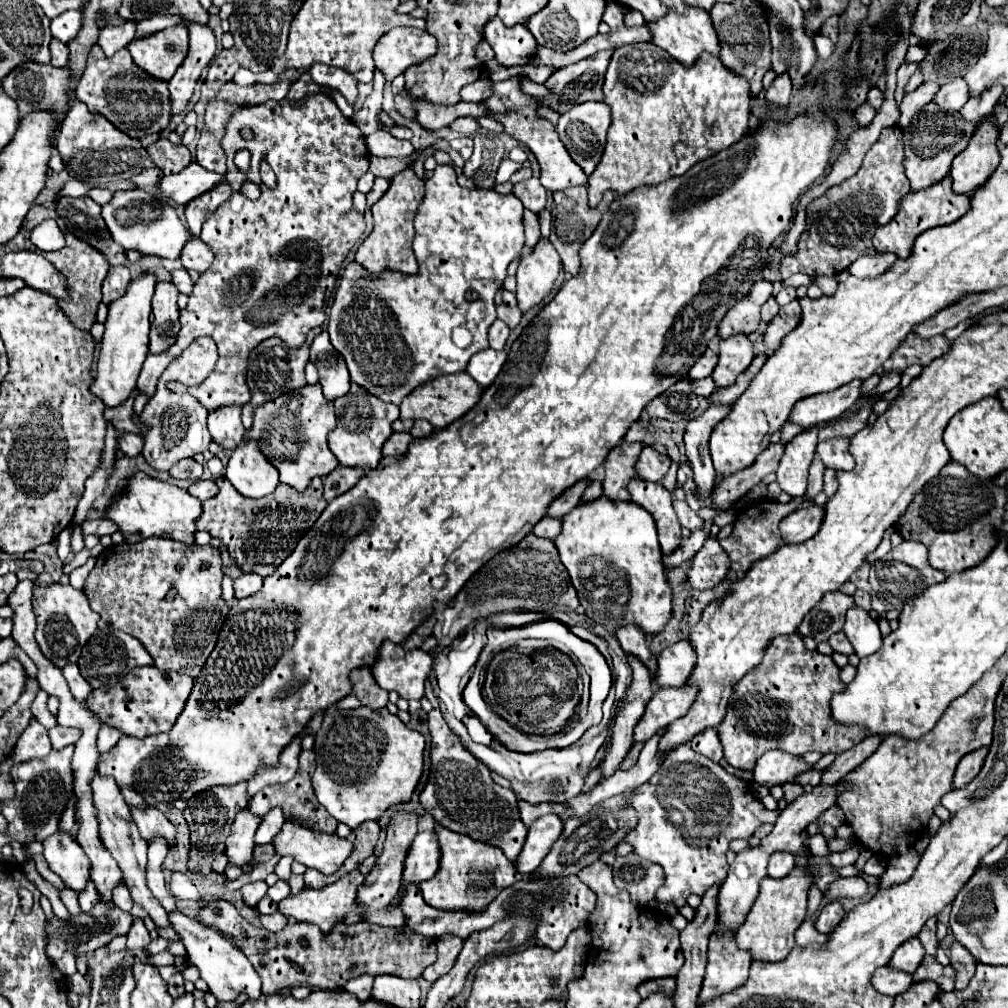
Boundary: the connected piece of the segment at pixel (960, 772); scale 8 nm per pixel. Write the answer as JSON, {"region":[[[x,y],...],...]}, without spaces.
{"region":[[[979,748],[979,750],[963,756],[963,760],[957,764],[957,770],[953,776],[953,788],[963,788],[967,782],[971,782],[979,774],[979,768],[983,766],[985,756],[987,756],[987,748]]]}

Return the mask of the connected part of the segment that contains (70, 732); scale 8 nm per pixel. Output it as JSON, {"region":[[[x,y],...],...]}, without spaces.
{"region":[[[55,726],[49,730],[49,738],[51,738],[51,744],[55,750],[59,748],[65,748],[69,744],[75,744],[81,736],[81,730],[77,728],[63,728],[63,726]]]}

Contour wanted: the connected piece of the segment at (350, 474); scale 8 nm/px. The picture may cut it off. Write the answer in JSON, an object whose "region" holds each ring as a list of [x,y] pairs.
{"region":[[[337,466],[335,472],[331,472],[329,476],[323,478],[323,484],[325,484],[323,498],[327,502],[331,502],[333,498],[345,494],[349,488],[353,488],[359,482],[359,478],[363,474],[365,472],[359,472],[359,468],[343,468],[343,466]]]}

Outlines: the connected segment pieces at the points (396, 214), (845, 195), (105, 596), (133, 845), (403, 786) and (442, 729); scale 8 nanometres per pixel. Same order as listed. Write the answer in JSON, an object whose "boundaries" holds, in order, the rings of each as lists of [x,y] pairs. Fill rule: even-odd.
{"boundaries":[[[[407,168],[399,172],[393,180],[389,190],[383,194],[383,198],[373,206],[373,218],[375,218],[375,228],[373,232],[363,240],[359,246],[355,260],[371,272],[371,276],[379,276],[385,270],[401,272],[401,274],[417,274],[419,266],[411,250],[411,242],[415,236],[413,230],[413,218],[417,214],[417,208],[423,200],[423,180],[417,178],[413,168]]],[[[899,126],[885,128],[879,140],[869,148],[861,170],[855,178],[831,188],[827,196],[821,196],[807,210],[807,232],[799,240],[799,252],[791,260],[781,262],[783,278],[795,272],[803,272],[811,278],[819,274],[835,276],[849,268],[859,256],[875,254],[871,238],[875,230],[889,220],[899,210],[899,200],[911,192],[911,186],[903,174],[903,134]]],[[[153,536],[137,544],[119,544],[105,548],[97,556],[97,564],[87,576],[83,592],[91,608],[101,614],[99,630],[103,632],[121,630],[131,634],[147,648],[157,668],[179,672],[189,666],[203,666],[207,656],[215,648],[217,634],[229,614],[229,604],[221,596],[221,580],[223,580],[221,556],[219,550],[213,548],[211,544],[207,546],[193,544],[191,548],[187,548],[187,544]],[[171,588],[175,588],[175,598],[169,602],[165,600],[165,596]]],[[[95,772],[95,776],[91,778],[91,792],[93,792],[93,806],[97,810],[97,822],[99,822],[99,840],[101,844],[111,852],[111,856],[117,860],[119,868],[125,874],[125,884],[131,892],[133,902],[139,902],[147,914],[153,918],[155,926],[159,928],[167,928],[167,912],[165,908],[159,904],[159,900],[151,894],[151,890],[147,888],[145,882],[145,866],[147,866],[147,840],[139,834],[133,818],[131,818],[131,810],[125,804],[119,786],[115,780],[111,780],[109,776],[101,776],[99,772]]],[[[333,706],[315,734],[315,796],[337,822],[355,830],[367,820],[377,820],[389,806],[411,800],[423,774],[423,750],[423,734],[407,728],[387,708],[339,710]]],[[[441,710],[429,712],[429,732],[431,732],[431,776],[421,792],[421,806],[445,828],[471,836],[473,840],[497,846],[503,854],[515,862],[525,838],[527,826],[519,818],[517,796],[513,790],[501,788],[491,780],[491,772],[485,764],[481,764],[471,752],[467,752],[461,740],[449,730],[443,720]]]]}

